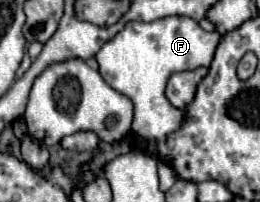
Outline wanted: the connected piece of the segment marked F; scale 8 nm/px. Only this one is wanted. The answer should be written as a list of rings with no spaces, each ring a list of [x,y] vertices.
[[[164,17],[152,23],[132,21],[114,39],[104,43],[96,53],[100,75],[112,89],[130,97],[134,103],[132,133],[144,139],[162,141],[166,135],[182,125],[184,111],[170,105],[164,95],[166,81],[176,71],[192,71],[196,67],[210,67],[214,51],[220,43],[220,33],[204,31],[190,17]]]

